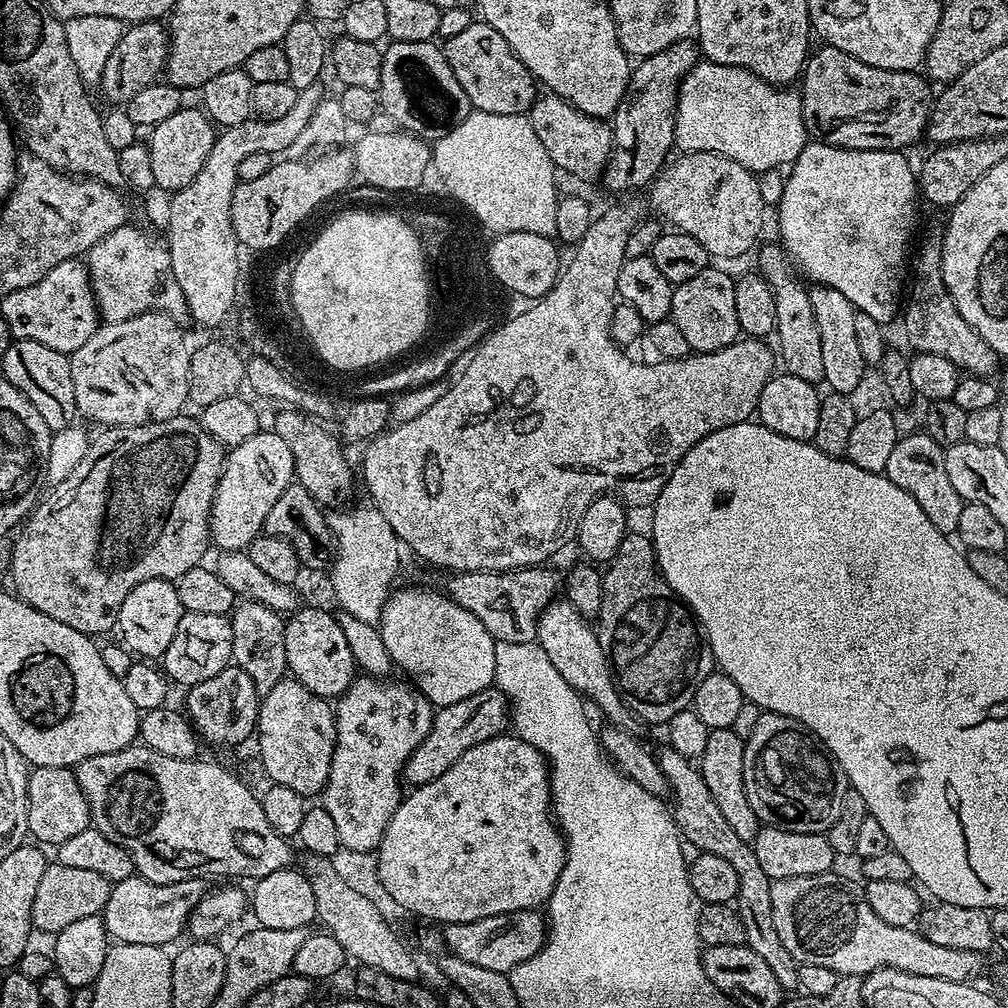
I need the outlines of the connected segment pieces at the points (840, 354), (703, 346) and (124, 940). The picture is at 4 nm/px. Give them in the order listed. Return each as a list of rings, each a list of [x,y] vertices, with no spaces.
[[[813,285],[808,291],[808,297],[813,307],[814,320],[818,325],[818,336],[821,339],[823,381],[833,392],[853,395],[859,388],[865,372],[868,371],[868,365],[859,353],[855,337],[855,308],[847,298],[832,287]]]
[[[709,266],[702,270],[702,274],[694,274],[694,278],[673,287],[670,319],[678,330],[682,330],[682,338],[686,338],[693,353],[717,352],[735,344],[741,335],[737,307],[734,306],[735,284],[736,280],[722,269]]]
[[[133,874],[125,880],[112,884],[110,898],[102,919],[109,937],[118,944],[137,944],[138,946],[168,946],[188,927],[188,919],[198,902],[206,895],[206,884],[202,880],[187,880],[173,884],[152,884],[140,875]]]

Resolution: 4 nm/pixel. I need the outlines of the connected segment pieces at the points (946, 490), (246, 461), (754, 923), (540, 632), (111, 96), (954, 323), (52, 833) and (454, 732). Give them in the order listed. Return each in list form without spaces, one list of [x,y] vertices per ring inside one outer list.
[[[920,430],[901,435],[890,454],[890,459],[886,461],[883,473],[890,478],[890,482],[894,482],[894,486],[902,486],[902,490],[906,490],[906,494],[910,494],[910,498],[914,498],[914,502],[922,506],[926,518],[930,518],[930,522],[939,532],[955,533],[958,518],[966,502],[950,483],[950,477],[946,474],[944,449],[938,442],[934,442],[934,438]]]
[[[261,430],[234,446],[225,455],[224,469],[208,517],[211,543],[222,552],[247,549],[252,539],[264,532],[266,514],[270,514],[274,502],[278,502],[282,490],[293,483],[295,474],[294,454],[290,454],[290,446],[282,442],[276,432]]]
[[[667,746],[661,748],[661,752],[658,752],[659,766],[670,789],[670,811],[681,837],[689,845],[692,843],[697,853],[718,854],[718,858],[726,858],[726,862],[734,866],[734,871],[738,874],[738,894],[734,907],[738,918],[742,918],[742,930],[746,930],[744,943],[750,950],[754,950],[754,954],[759,954],[766,961],[766,966],[770,966],[774,978],[778,978],[785,990],[795,989],[798,982],[797,963],[786,950],[786,946],[782,946],[780,929],[774,926],[770,898],[772,881],[768,879],[766,870],[762,870],[758,854],[754,854],[751,843],[738,838],[738,834],[734,834],[726,818],[722,818],[722,810],[718,810],[718,802],[710,798],[710,790],[706,790],[706,782],[700,777],[699,767],[682,754],[678,754],[678,750]]]
[[[557,598],[544,607],[544,613],[536,627],[535,643],[542,650],[546,650],[546,658],[566,678],[566,682],[581,697],[593,700],[600,707],[600,712],[605,716],[609,725],[620,728],[624,732],[639,733],[642,728],[641,721],[624,705],[619,692],[616,690],[616,682],[612,679],[608,656],[600,645],[600,638],[595,627],[592,628],[589,621],[566,598]]]
[[[144,20],[141,24],[131,25],[122,34],[118,46],[114,46],[114,54],[110,54],[106,70],[102,70],[98,91],[112,104],[124,106],[135,101],[143,88],[149,88],[161,79],[168,63],[169,51],[170,32],[163,23]]]
[[[939,235],[930,237],[911,261],[910,287],[906,292],[906,307],[902,312],[904,332],[916,352],[942,354],[942,358],[950,358],[950,362],[954,362],[954,366],[959,368],[961,373],[970,376],[995,377],[1001,367],[999,364],[1002,364],[1001,357],[968,325],[966,318],[958,314],[954,298],[950,298],[946,282],[942,278],[940,241]]]
[[[42,766],[29,771],[28,830],[33,841],[55,846],[66,842],[66,838],[74,838],[74,834],[82,834],[82,830],[89,828],[91,823],[90,806],[86,802],[86,794],[82,794],[82,786],[78,786],[73,769]]]
[[[495,686],[482,690],[462,702],[454,702],[445,708],[436,708],[430,734],[422,738],[418,750],[414,750],[414,754],[410,754],[410,758],[404,764],[403,783],[408,786],[419,786],[426,782],[434,782],[434,778],[446,774],[446,770],[450,770],[450,766],[454,766],[454,762],[462,758],[466,750],[470,750],[470,746],[478,746],[478,742],[486,742],[501,735],[509,724],[510,705],[500,693],[500,689]]]

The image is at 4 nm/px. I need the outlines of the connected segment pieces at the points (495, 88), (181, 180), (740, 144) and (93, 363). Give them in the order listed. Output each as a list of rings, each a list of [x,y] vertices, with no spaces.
[[[473,22],[462,30],[462,34],[454,34],[454,38],[444,40],[442,47],[446,62],[450,62],[450,70],[454,70],[454,78],[458,78],[462,90],[466,90],[466,98],[470,98],[475,111],[522,116],[535,102],[537,81],[532,79],[530,70],[518,59],[514,50],[510,50],[506,38],[502,38],[502,34],[490,25]]]
[[[185,106],[178,110],[178,114],[166,118],[166,122],[158,122],[151,129],[152,140],[147,141],[156,188],[165,194],[171,194],[182,190],[182,186],[190,186],[190,182],[194,182],[194,174],[202,170],[206,154],[210,154],[210,146],[214,146],[217,135],[217,129],[200,106]]]
[[[707,62],[696,63],[680,83],[680,93],[676,99],[675,147],[680,148],[681,153],[722,154],[746,166],[746,170],[759,174],[795,164],[798,154],[809,140],[808,131],[804,128],[799,91],[781,90],[777,85],[767,84],[762,78],[750,74],[750,70],[742,70],[738,66],[722,66]]]
[[[147,312],[126,318],[126,322],[101,323],[96,333],[70,354],[70,378],[74,378],[76,411],[99,426],[149,424],[181,415],[188,404],[190,344],[184,341],[181,325],[161,312]]]

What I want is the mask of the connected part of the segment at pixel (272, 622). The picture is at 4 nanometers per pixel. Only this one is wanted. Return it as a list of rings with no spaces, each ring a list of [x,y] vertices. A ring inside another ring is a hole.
[[[244,600],[232,609],[230,619],[232,660],[235,667],[246,670],[246,674],[250,674],[250,682],[254,682],[257,693],[265,694],[274,690],[274,686],[278,686],[278,682],[285,679],[288,672],[286,638],[284,637],[285,617],[281,613],[270,610],[265,604]]]

